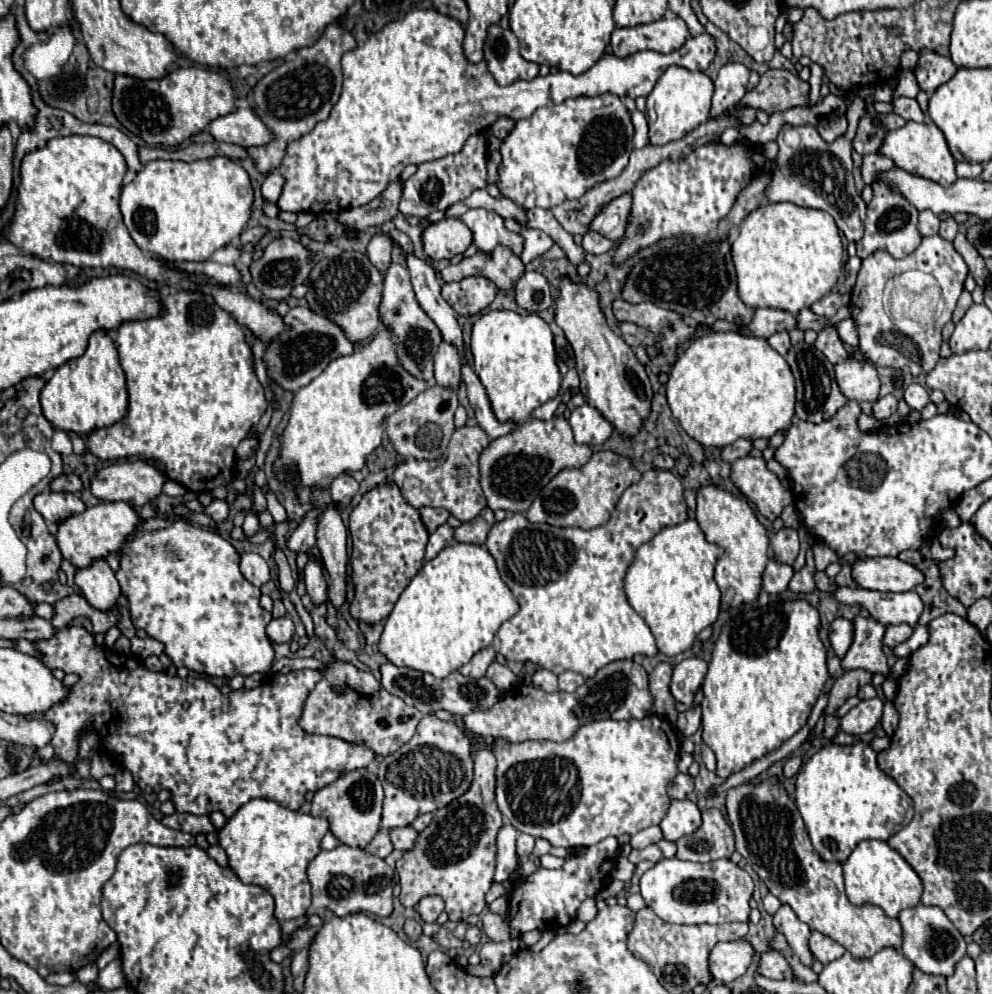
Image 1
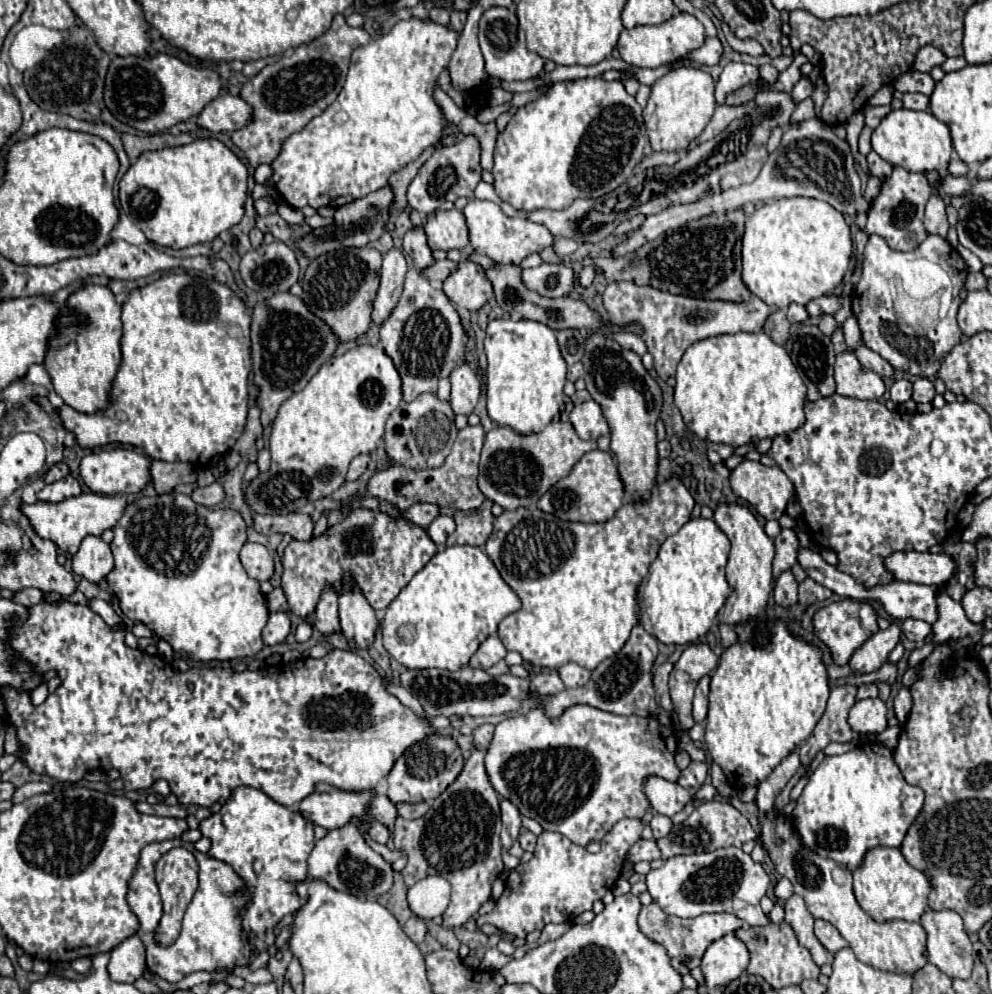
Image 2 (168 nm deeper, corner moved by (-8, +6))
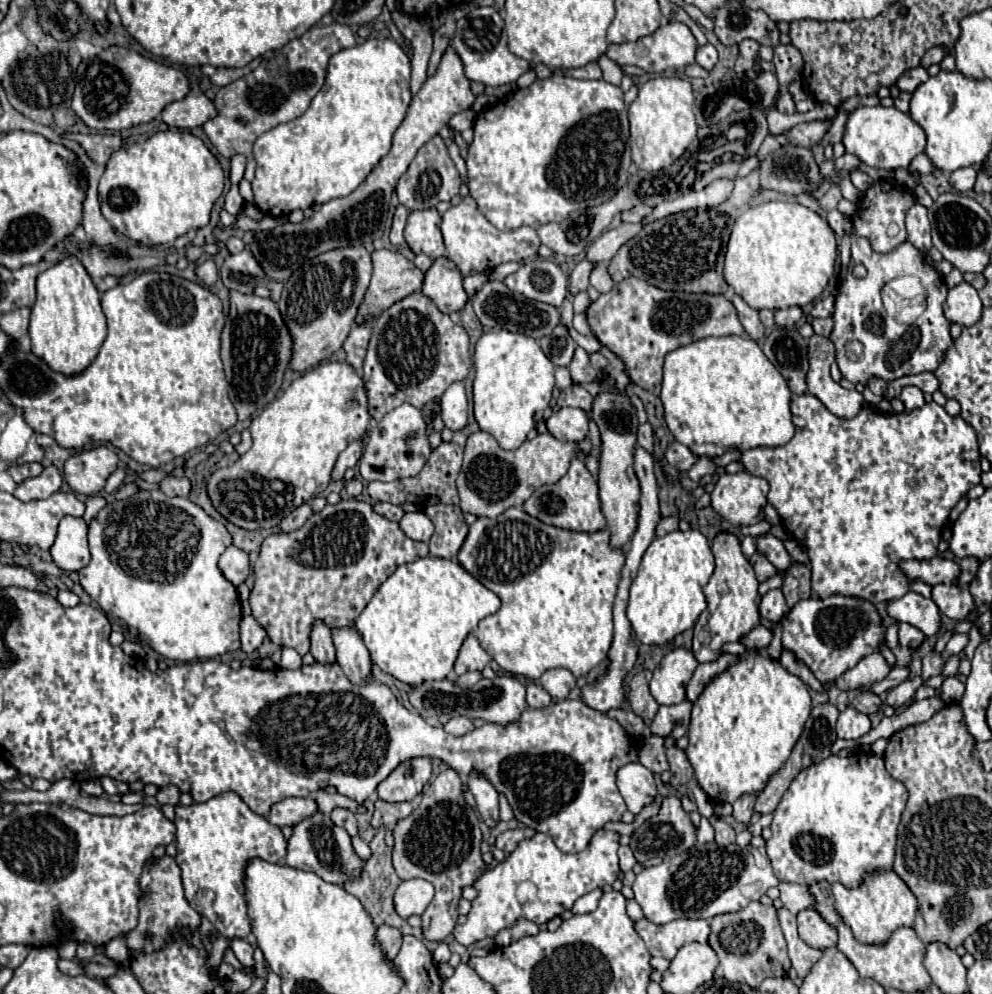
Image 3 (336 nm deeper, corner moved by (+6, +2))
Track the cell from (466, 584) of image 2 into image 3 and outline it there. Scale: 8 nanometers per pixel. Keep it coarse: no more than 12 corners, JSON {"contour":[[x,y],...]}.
{"contour":[[457,560],[399,566],[353,628],[417,686],[501,606]]}

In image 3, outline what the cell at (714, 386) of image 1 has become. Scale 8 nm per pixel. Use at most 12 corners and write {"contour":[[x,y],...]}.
{"contour":[[749,336],[665,356],[661,402],[695,456],[787,444],[791,390]]}

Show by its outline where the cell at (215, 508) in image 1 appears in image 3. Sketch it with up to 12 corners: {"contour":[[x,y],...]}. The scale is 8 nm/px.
{"contour":[[173,474],[159,482],[167,496],[189,496],[191,482]]}

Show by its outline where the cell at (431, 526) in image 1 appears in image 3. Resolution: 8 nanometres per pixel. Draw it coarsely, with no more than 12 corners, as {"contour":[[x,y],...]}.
{"contour":[[375,502],[373,510],[387,520],[399,522],[405,514],[389,502]]}

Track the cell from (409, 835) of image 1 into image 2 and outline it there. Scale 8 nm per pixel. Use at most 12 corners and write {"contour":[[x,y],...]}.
{"contour":[[375,794],[371,814],[393,832],[395,804],[385,794]]}

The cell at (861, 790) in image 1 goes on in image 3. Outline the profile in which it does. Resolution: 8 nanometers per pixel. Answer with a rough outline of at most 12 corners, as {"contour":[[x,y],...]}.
{"contour":[[867,752],[791,782],[767,856],[781,882],[893,868],[907,788]]}

